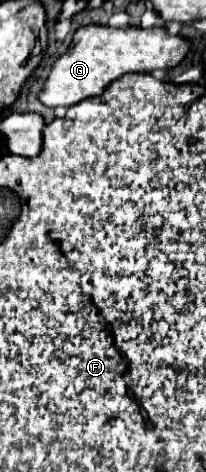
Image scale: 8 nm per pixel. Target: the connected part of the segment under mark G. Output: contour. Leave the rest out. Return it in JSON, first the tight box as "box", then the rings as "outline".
{"box":[37,25,189,107],"outline":[[[103,25],[79,27],[73,35],[71,47],[63,53],[43,81],[37,99],[47,107],[71,107],[87,97],[101,95],[109,83],[125,73],[151,73],[155,69],[171,69],[183,61],[189,51],[189,41],[181,35],[167,35],[163,27],[125,27],[113,29]]]}

